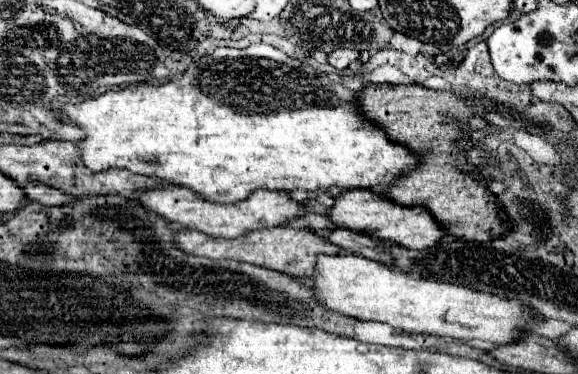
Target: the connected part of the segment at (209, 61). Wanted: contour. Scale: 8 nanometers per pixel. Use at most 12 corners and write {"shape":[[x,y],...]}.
{"shape":[[268,44],[56,112],[92,172],[230,204],[388,186],[362,76]]}

